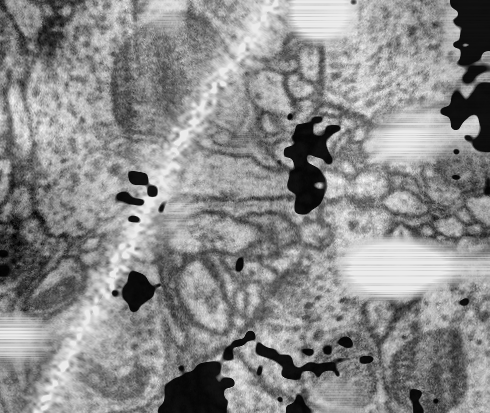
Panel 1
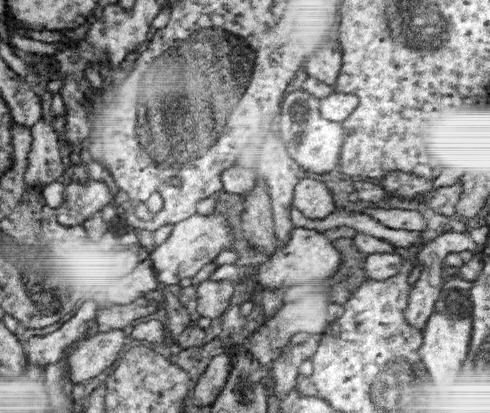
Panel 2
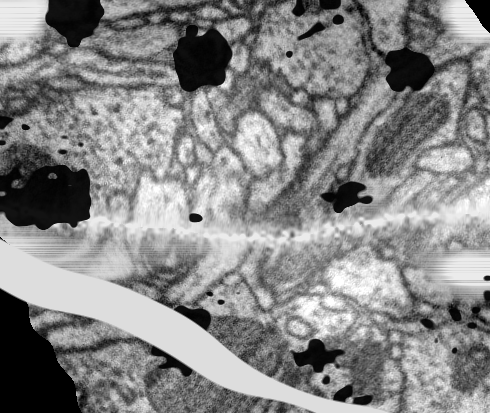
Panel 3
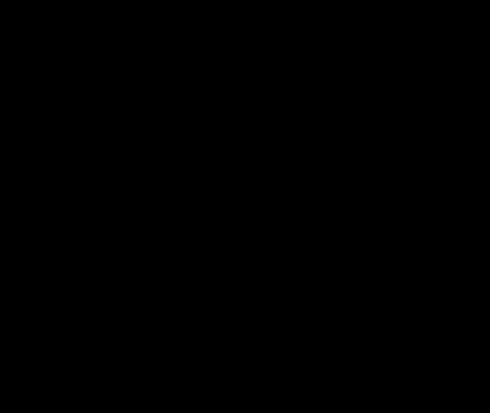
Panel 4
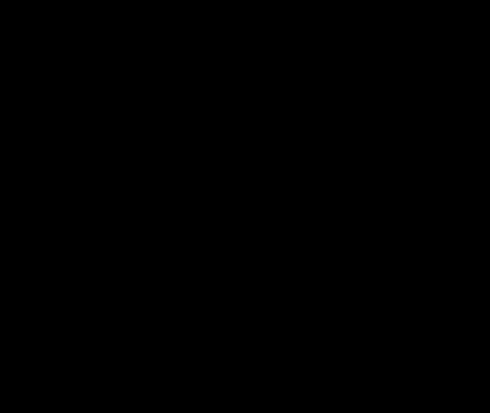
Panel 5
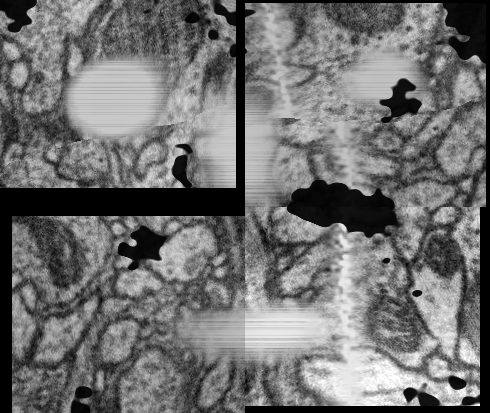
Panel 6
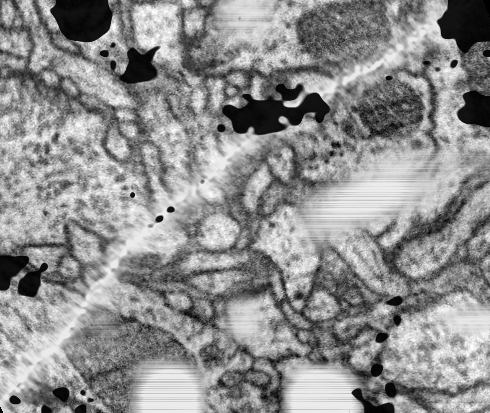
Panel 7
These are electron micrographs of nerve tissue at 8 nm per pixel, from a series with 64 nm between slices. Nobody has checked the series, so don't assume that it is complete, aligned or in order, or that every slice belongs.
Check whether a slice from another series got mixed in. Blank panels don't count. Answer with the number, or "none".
none

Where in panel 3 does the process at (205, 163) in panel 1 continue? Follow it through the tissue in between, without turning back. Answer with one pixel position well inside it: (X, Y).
(378, 284)

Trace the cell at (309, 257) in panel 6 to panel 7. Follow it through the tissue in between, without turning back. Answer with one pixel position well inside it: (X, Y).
(363, 253)

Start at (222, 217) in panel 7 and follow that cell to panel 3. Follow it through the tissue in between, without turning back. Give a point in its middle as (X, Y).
(212, 200)

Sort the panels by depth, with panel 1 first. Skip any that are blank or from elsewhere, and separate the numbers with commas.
1, 7, 2, 6, 3

